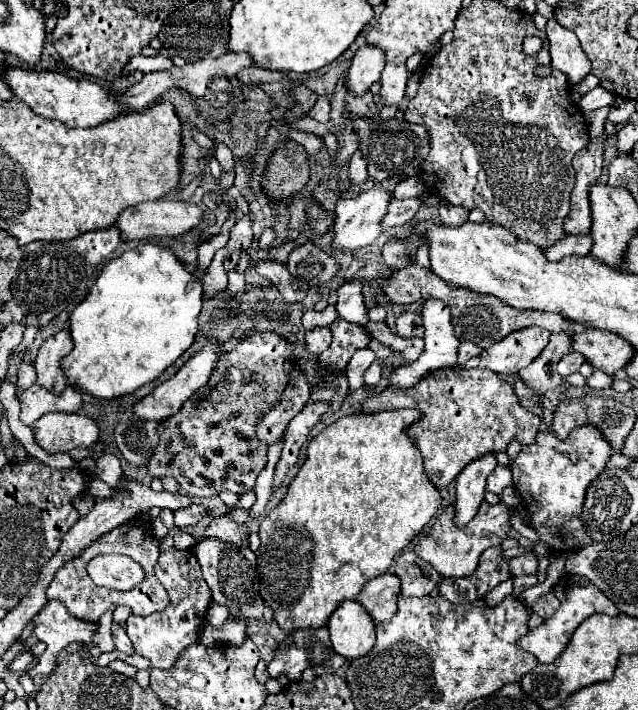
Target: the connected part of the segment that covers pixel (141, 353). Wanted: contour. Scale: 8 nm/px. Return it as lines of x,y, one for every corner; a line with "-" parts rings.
141,243
125,251
103,267
89,295
69,315
73,349
59,363
67,383
105,401
131,395
157,379
191,347
201,303
201,281
185,269
171,249

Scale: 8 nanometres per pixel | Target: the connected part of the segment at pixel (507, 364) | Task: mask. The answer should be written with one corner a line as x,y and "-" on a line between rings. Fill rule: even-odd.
527,327
509,337
501,339
497,345
485,349
479,357
473,357
465,367
485,367
497,375
517,375
525,365
529,365
549,343
549,331

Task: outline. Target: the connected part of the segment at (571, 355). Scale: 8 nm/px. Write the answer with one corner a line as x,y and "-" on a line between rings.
569,351
565,357
561,357
561,361
557,365
557,371
559,371
561,377
567,377
571,373
577,373
583,363
585,363
585,357
581,357
581,353

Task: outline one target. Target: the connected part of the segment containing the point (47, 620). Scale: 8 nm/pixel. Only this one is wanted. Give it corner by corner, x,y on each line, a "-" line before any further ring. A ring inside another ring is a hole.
49,601
47,607
33,619
33,623
33,633
47,647
36,666
27,671
31,678
40,674
49,675
55,667
55,655
69,643
93,643
93,635
99,627
99,623
81,621
69,615
65,605
61,605
59,601

